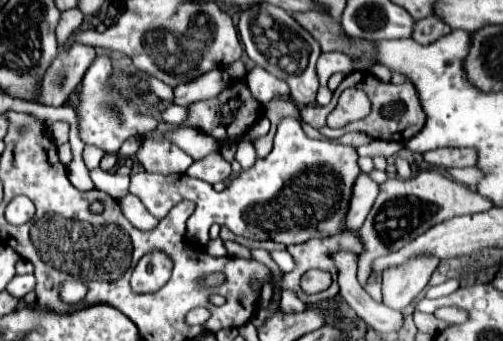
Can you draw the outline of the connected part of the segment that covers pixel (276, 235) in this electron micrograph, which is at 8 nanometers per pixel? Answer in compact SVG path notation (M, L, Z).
M288 116L277 127L272 152L266 158L258 158L254 166L232 178L222 192L214 192L210 184L190 178L188 174L160 176L148 172L132 174L130 192L138 196L148 212L158 220L164 218L172 204L182 200L194 202L196 210L188 218L186 236L200 246L210 240L212 224L226 226L234 234L252 240L300 244L310 238L336 234L342 228L352 184L360 174L356 160L358 154L352 146L338 142L334 146L330 139L312 140L304 134L302 122Z

